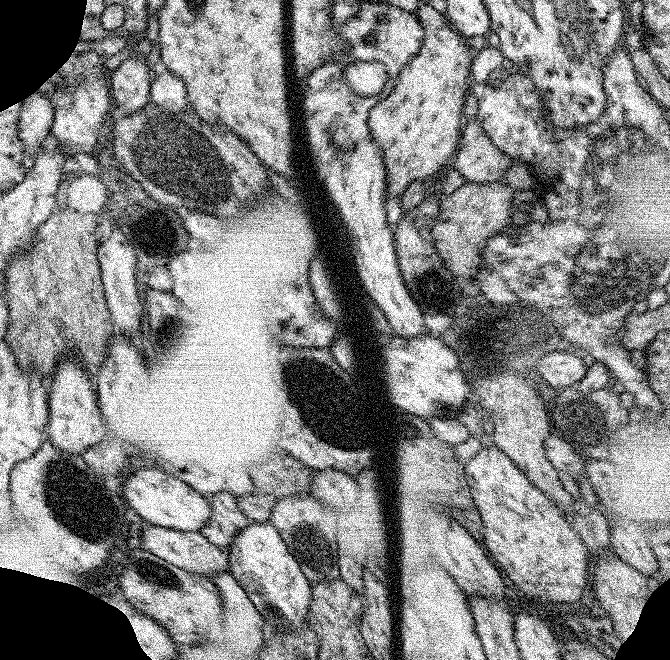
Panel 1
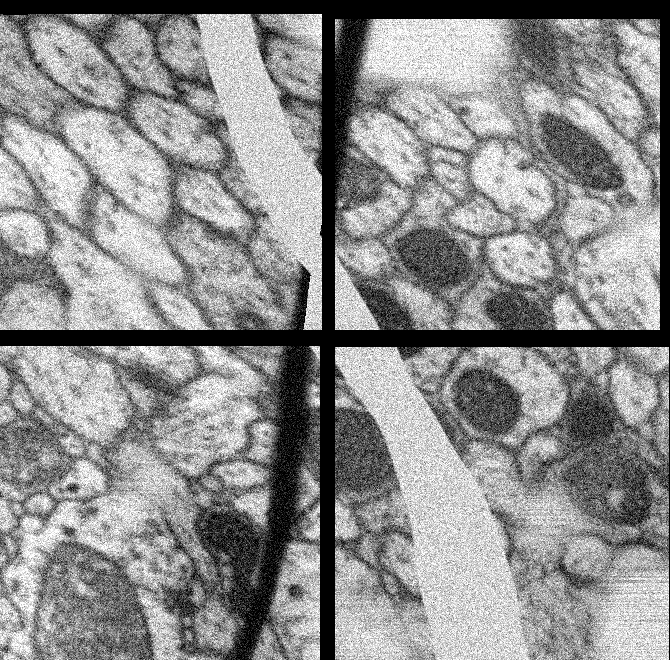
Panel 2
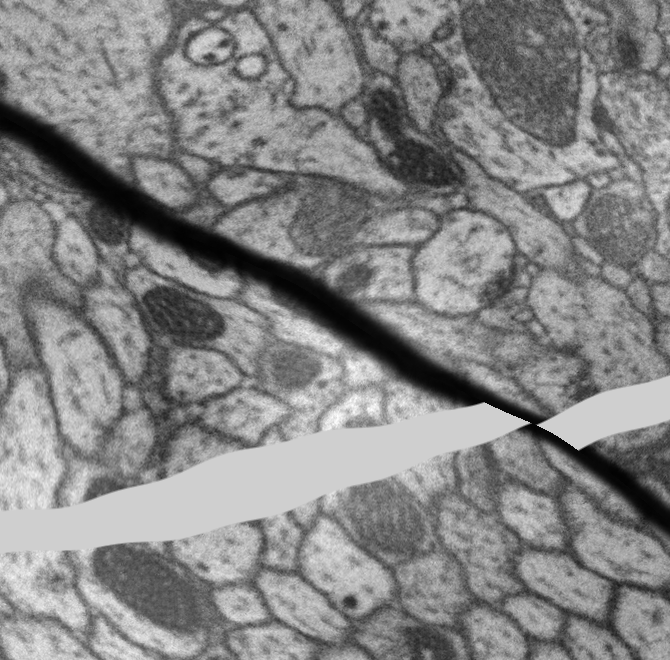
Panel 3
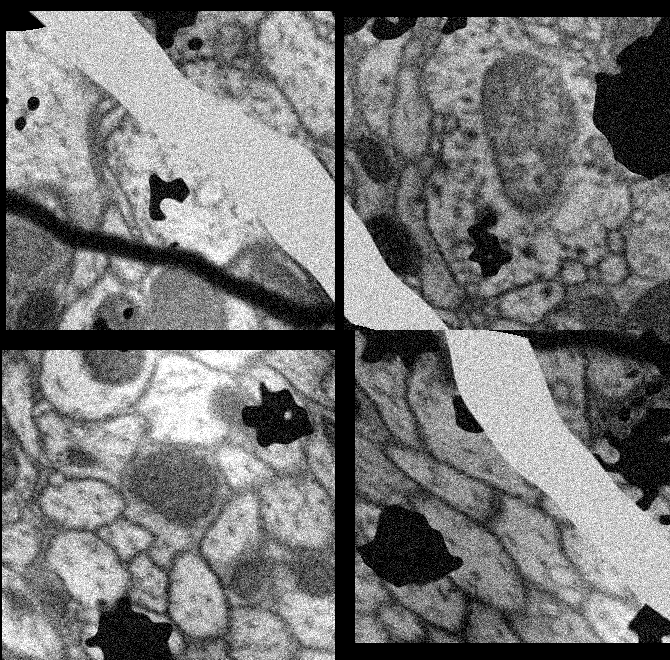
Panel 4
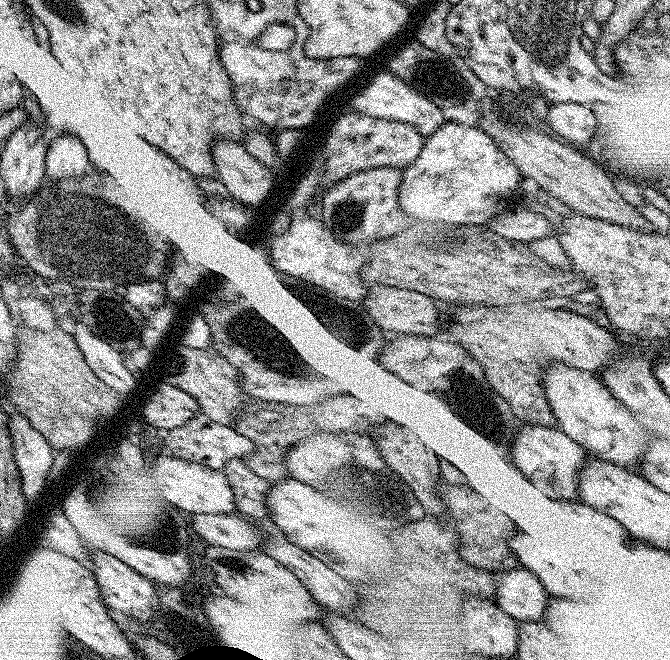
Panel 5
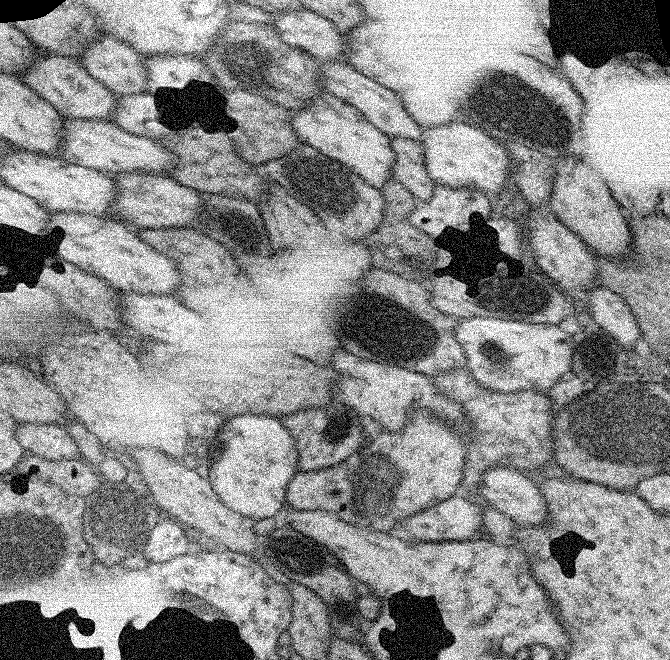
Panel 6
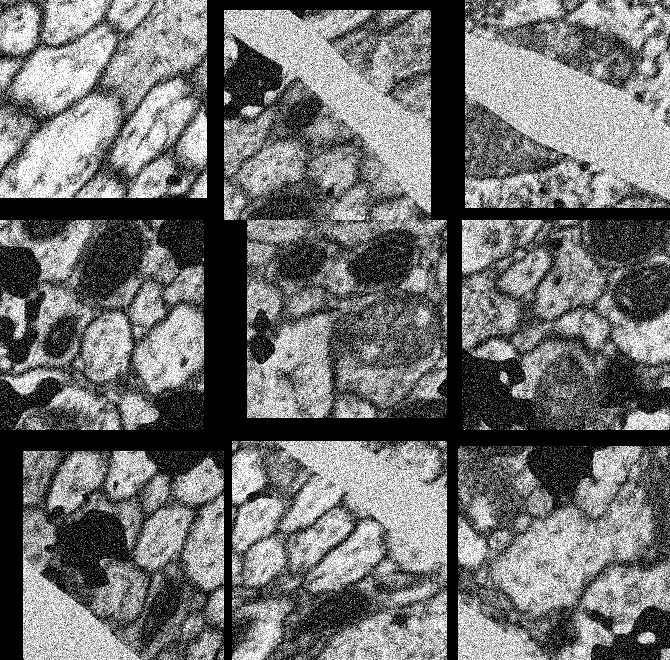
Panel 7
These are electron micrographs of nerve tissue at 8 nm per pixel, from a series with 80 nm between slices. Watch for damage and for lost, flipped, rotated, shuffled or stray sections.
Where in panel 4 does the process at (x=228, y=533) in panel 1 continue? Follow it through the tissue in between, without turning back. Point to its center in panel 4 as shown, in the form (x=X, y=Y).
(x=149, y=584)

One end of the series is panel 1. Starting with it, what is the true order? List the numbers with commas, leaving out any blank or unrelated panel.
1, 5, 6, 3, 2, 7, 4

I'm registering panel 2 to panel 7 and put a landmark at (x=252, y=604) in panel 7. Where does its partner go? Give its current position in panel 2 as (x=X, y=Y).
(x=544, y=132)

